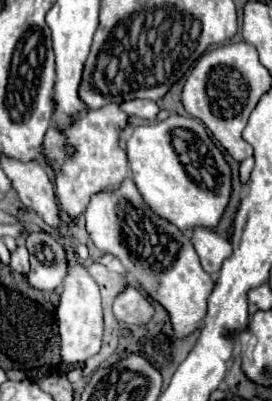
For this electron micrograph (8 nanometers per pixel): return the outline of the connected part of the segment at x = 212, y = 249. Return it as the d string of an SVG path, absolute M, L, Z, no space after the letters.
M194 229L192 243L194 243L200 263L208 275L216 275L218 269L222 267L224 259L228 259L232 255L230 241L212 229Z

